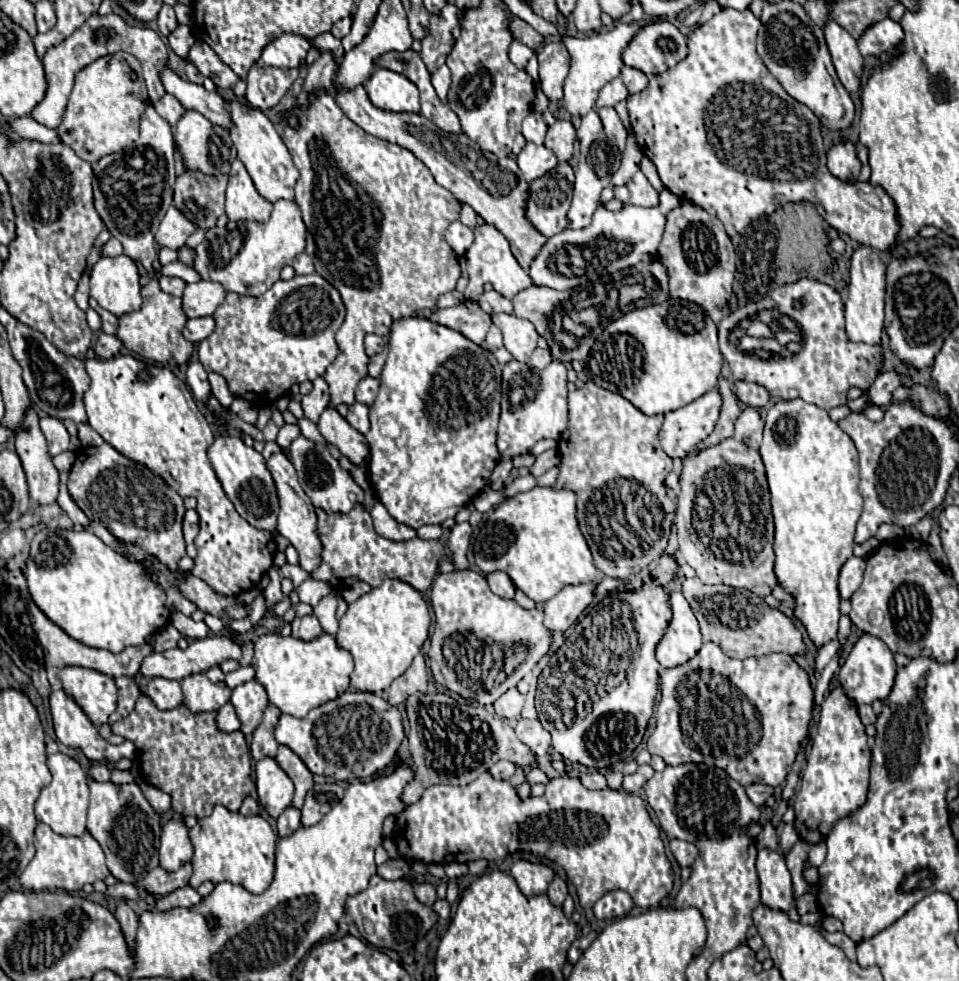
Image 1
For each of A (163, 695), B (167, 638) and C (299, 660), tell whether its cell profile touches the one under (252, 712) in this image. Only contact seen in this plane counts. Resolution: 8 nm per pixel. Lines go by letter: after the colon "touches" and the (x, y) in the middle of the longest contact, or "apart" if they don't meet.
A: apart
B: apart
C: touches (263, 689)

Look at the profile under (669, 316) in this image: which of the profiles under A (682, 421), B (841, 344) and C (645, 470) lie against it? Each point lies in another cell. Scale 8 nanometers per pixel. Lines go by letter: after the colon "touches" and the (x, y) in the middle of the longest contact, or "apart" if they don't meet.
A: touches (689, 402)
B: touches (718, 345)
C: touches (625, 399)

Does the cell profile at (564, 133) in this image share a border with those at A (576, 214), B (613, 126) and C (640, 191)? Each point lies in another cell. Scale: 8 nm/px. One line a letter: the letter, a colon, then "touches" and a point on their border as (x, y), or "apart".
A: touches (576, 142)
B: apart
C: apart

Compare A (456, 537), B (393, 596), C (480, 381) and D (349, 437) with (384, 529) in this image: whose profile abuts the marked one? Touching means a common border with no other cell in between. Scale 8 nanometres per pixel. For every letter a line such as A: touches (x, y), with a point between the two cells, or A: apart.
A: apart
B: apart
C: touches (394, 517)
D: apart

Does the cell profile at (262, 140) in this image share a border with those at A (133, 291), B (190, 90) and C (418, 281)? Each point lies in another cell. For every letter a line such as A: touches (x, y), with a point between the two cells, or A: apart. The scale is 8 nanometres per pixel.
A: apart
B: touches (228, 114)
C: touches (293, 163)

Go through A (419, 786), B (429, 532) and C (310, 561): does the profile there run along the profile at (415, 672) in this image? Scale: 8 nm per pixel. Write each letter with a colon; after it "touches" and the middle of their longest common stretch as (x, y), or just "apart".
A: touches (416, 693)
B: apart
C: apart

